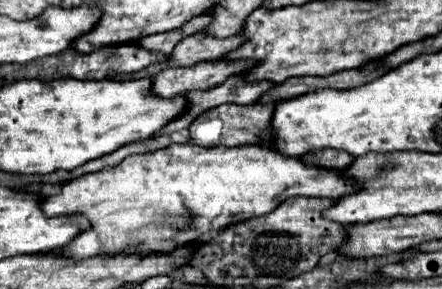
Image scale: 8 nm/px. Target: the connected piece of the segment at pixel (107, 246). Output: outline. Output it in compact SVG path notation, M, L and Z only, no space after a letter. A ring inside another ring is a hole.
M169 145L165 149L157 149L157 151L151 151L151 153L143 153L143 155L129 155L125 157L119 165L115 167L105 167L97 173L85 173L81 175L79 179L71 179L67 181L63 187L61 187L61 193L57 195L51 195L51 197L45 197L41 201L41 209L47 217L65 217L65 215L85 215L91 223L89 229L81 231L71 243L67 243L63 249L61 249L61 257L69 257L69 259L89 259L89 257L97 257L97 255L121 255L121 253L131 253L131 255L151 255L151 253L173 253L189 243L195 243L199 241L201 237L205 237L207 233L211 231L223 231L225 225L231 225L231 223L239 223L239 221L245 221L249 217L257 217L257 215L263 215L263 213L269 213L271 209L275 209L275 205L279 205L279 201L285 201L287 197L297 197L301 195L301 191L311 191L309 195L305 197L329 197L329 199L337 199L345 193L351 193L355 191L355 185L351 185L347 179L343 179L337 171L327 171L327 169L315 169L315 167L307 167L301 163L301 159L297 157L279 157L277 153L271 153L271 149L263 149L263 145L241 145L241 147L235 147L235 149L227 149L227 147L211 147L211 149L205 149L205 147L197 147L197 145Z

